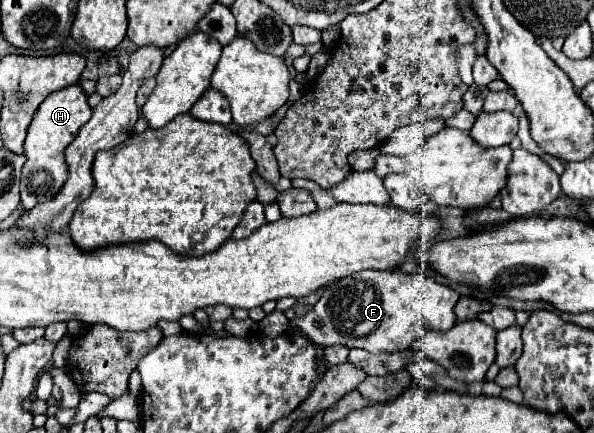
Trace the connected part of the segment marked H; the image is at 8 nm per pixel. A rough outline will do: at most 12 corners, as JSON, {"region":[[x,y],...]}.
{"region":[[79,84],[43,100],[25,138],[21,204],[67,180],[65,148],[91,118]]}

